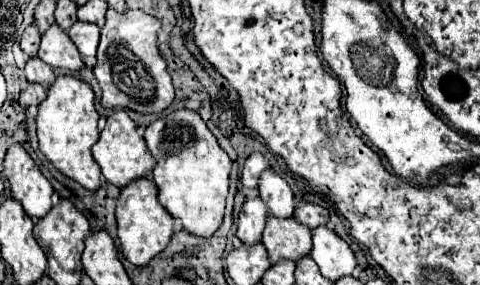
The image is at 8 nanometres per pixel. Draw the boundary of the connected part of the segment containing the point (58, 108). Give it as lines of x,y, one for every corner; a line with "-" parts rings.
57,76
57,80
49,86
47,98
39,104
39,112
37,112
39,150
65,176
73,178
87,190
97,190
103,182
101,170
91,156
91,146
99,138
97,120
99,120
99,112
95,110
95,92
87,82
75,76

